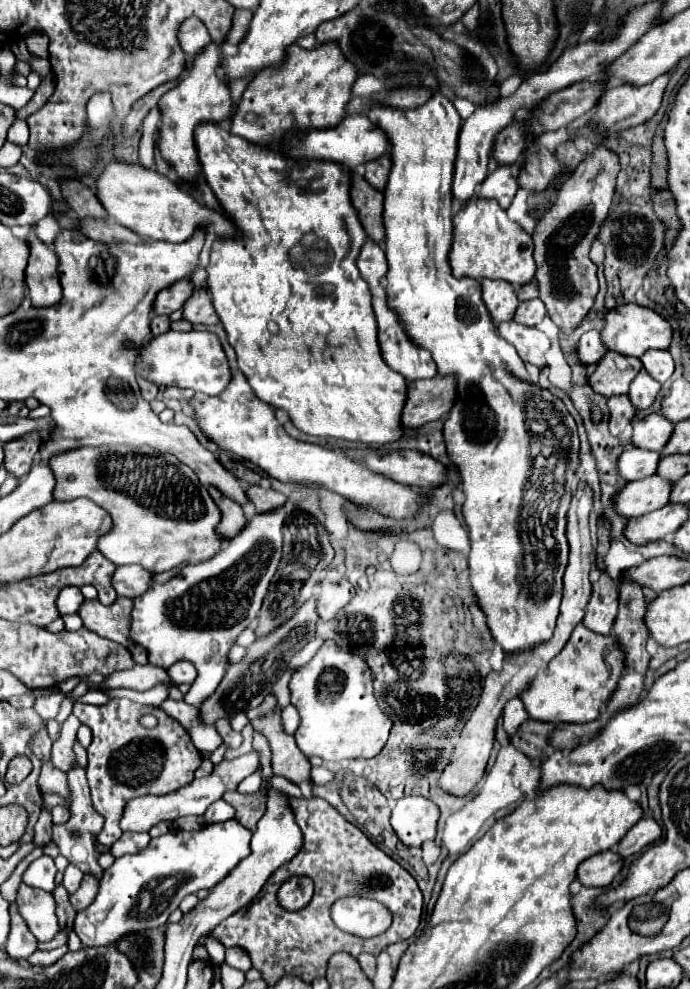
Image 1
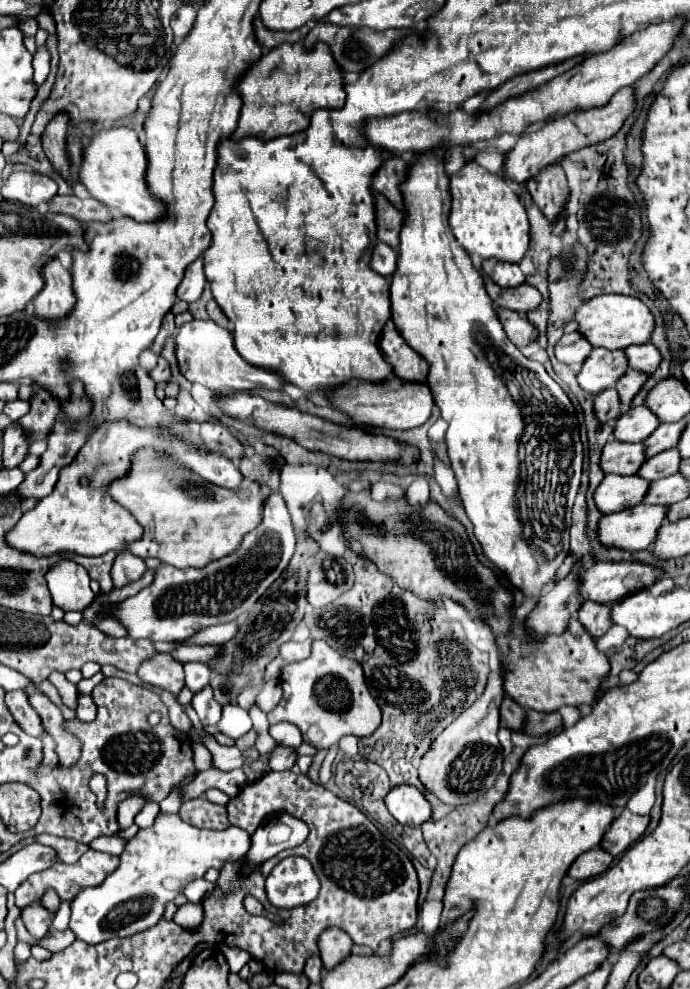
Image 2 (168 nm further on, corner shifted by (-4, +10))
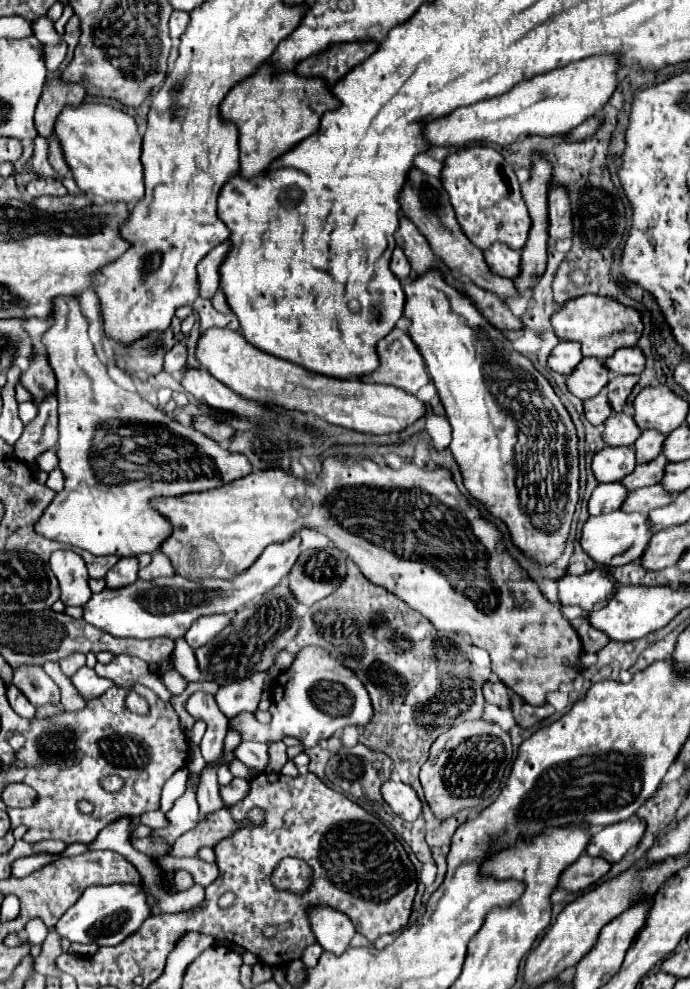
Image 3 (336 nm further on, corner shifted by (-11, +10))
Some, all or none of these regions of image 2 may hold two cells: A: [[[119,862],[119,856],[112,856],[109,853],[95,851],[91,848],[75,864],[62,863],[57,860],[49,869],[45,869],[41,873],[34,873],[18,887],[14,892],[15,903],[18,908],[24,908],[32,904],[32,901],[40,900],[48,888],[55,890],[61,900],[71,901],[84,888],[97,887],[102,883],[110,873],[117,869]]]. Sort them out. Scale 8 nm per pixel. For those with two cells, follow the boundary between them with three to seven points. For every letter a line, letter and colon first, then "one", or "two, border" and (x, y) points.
A: one

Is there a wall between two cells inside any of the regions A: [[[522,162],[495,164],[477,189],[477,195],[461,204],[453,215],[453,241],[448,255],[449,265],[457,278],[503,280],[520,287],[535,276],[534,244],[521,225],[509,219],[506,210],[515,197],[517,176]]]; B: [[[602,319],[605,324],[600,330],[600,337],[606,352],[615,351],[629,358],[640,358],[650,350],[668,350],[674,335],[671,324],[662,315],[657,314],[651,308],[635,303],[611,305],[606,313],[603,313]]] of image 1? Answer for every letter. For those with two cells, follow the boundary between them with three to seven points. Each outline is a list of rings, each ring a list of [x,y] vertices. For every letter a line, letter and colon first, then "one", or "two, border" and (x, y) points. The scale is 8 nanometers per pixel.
A: two, border (476, 195), (494, 198), (501, 207), (506, 209)
B: one

